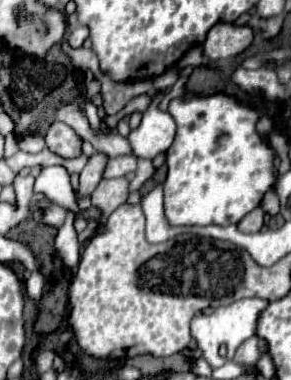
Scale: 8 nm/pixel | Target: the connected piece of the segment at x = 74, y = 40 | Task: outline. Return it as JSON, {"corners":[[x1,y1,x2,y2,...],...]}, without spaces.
{"corners":[[76,27,70,35,68,35,68,43,70,43,70,47,82,47,84,45,84,41,88,39,88,27]]}

